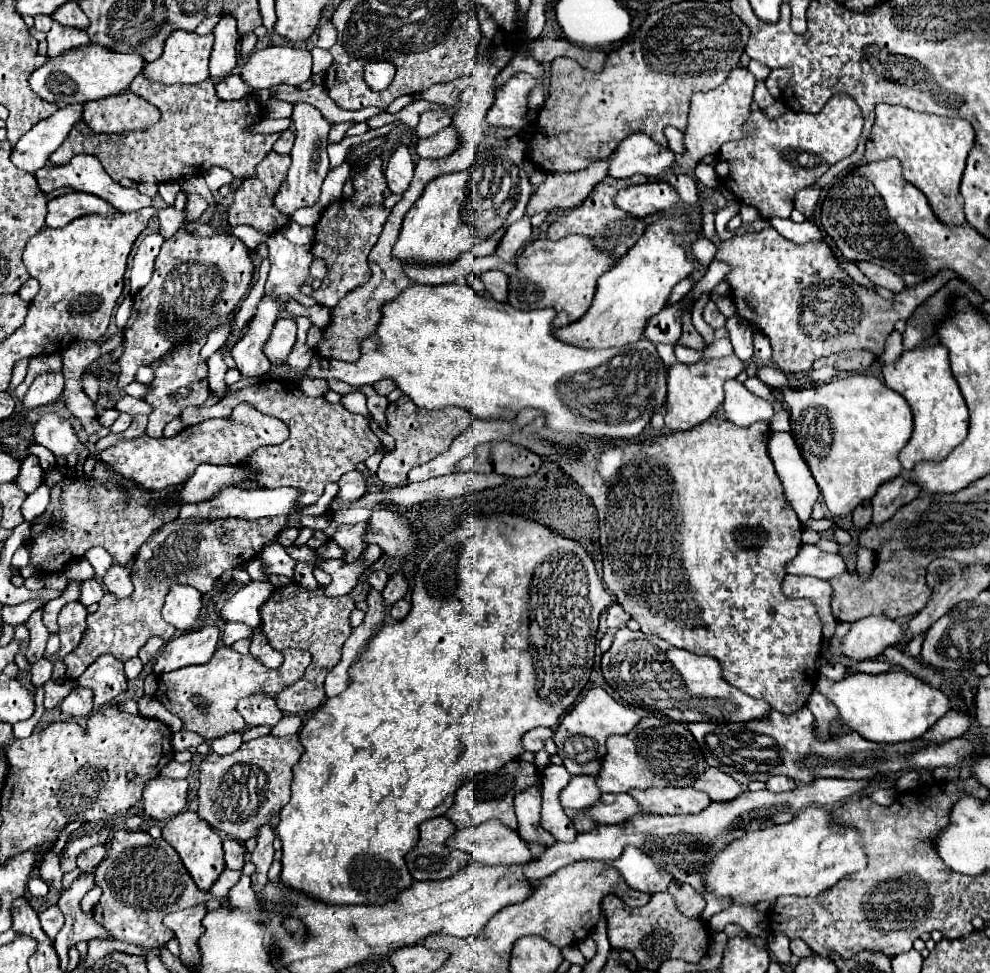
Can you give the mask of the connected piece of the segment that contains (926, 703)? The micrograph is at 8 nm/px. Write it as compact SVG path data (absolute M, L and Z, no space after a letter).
M905 672L887 674L851 674L839 682L819 676L815 690L827 696L839 710L839 718L853 732L871 742L909 742L921 738L947 710L949 700L941 690L917 680Z

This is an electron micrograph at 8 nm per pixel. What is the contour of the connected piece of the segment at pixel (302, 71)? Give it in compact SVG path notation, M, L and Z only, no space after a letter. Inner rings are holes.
M293 46L255 50L241 68L241 80L253 90L269 90L277 84L299 86L311 75L312 57L309 50Z

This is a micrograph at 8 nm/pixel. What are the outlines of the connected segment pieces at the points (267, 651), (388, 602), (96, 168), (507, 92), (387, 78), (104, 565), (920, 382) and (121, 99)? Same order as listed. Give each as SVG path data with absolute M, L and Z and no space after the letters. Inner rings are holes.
M255 628L255 638L251 642L251 654L267 668L279 668L281 662L283 662L283 654L273 650L269 644L267 644L267 638L261 636L263 632L259 628Z
M399 574L391 576L391 580L387 582L387 586L381 592L383 604L385 606L393 606L397 600L401 600L405 596L405 592L407 592L407 580L405 580L405 576L399 576Z
M79 154L79 156L73 156L69 160L69 164L63 164L63 166L53 166L53 164L47 164L45 168L41 168L39 172L35 172L35 178L37 178L37 184L39 188L49 194L53 190L59 190L59 188L71 188L75 192L85 192L85 194L93 194L93 196L99 196L103 200L107 200L113 208L117 208L119 212L133 212L133 210L139 210L139 208L145 208L145 206L151 206L151 198L141 194L137 188L125 188L121 186L119 182L115 182L105 170L103 166L99 164L99 160L95 156L89 156L89 154Z
M515 74L511 76L497 92L495 104L487 112L487 124L513 128L517 134L525 130L523 114L527 112L527 96L535 88L537 80L531 74Z
M369 62L363 68L363 80L371 90L385 90L395 76L391 62Z
M91 548L85 558L89 560L89 564L95 568L95 578L103 578L107 574L107 570L115 564L115 560L109 556L109 552L105 548Z
M925 344L921 348L907 350L895 364L883 368L883 378L891 390L899 392L907 400L913 412L911 440L899 452L903 468L911 472L917 462L945 460L945 456L965 440L969 428L969 412L965 400L955 378L951 376L949 352L941 344Z
M133 92L83 104L83 122L97 134L143 130L159 122L159 110Z

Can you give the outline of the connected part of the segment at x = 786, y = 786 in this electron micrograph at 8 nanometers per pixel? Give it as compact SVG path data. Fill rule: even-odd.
M773 776L773 778L767 780L767 788L769 788L771 792L787 792L787 790L791 790L791 788L795 788L795 786L797 786L795 780L791 780L791 778L787 778L787 776Z

